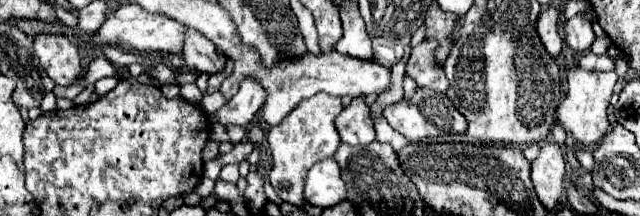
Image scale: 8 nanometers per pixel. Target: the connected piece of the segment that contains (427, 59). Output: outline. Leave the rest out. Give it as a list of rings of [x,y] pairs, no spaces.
[[[436,42],[418,44],[406,62],[406,74],[420,88],[432,88],[436,92],[446,92],[448,82],[446,82],[444,70],[436,66],[434,62],[434,48],[436,48]]]

